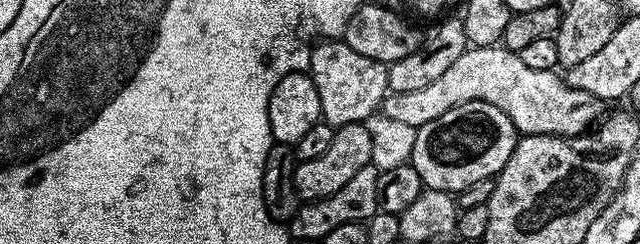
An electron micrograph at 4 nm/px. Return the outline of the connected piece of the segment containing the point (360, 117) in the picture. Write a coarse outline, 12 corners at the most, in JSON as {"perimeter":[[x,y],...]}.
{"perimeter":[[326,38],[308,74],[322,120],[369,121],[390,83],[387,65]]}

